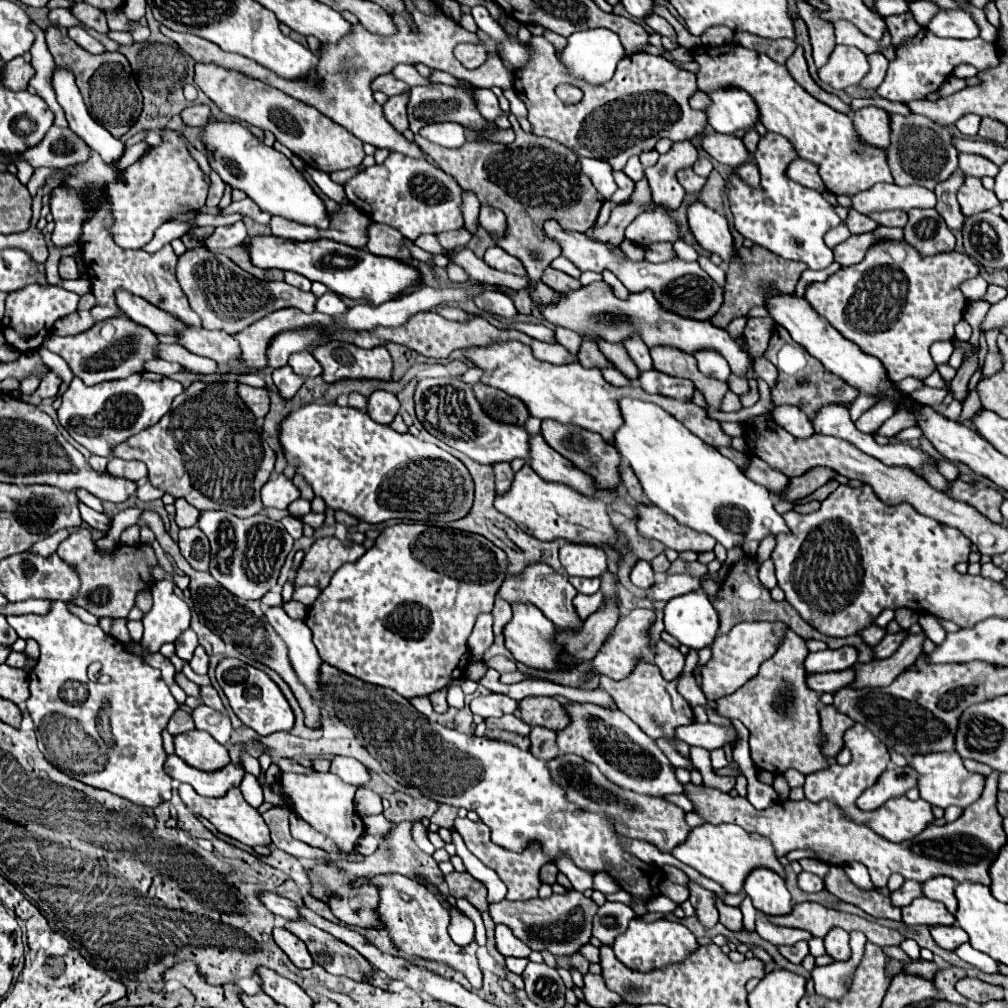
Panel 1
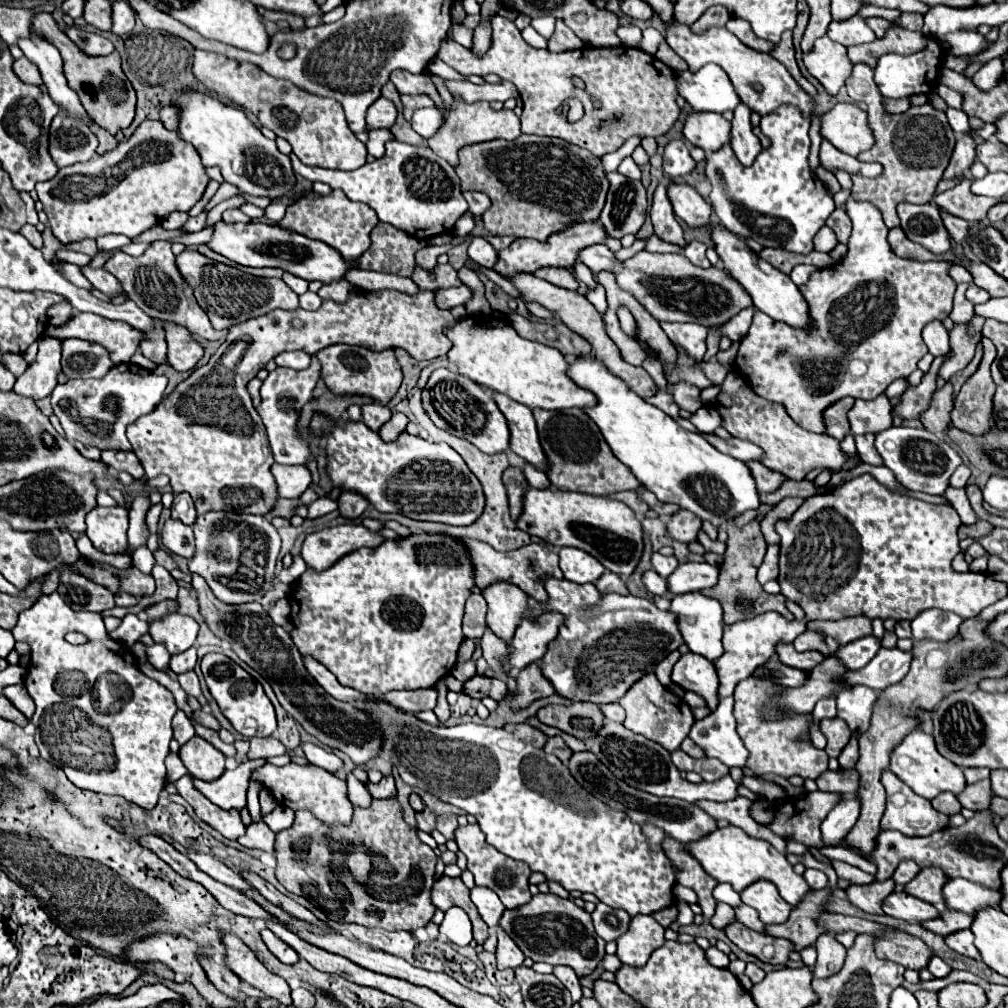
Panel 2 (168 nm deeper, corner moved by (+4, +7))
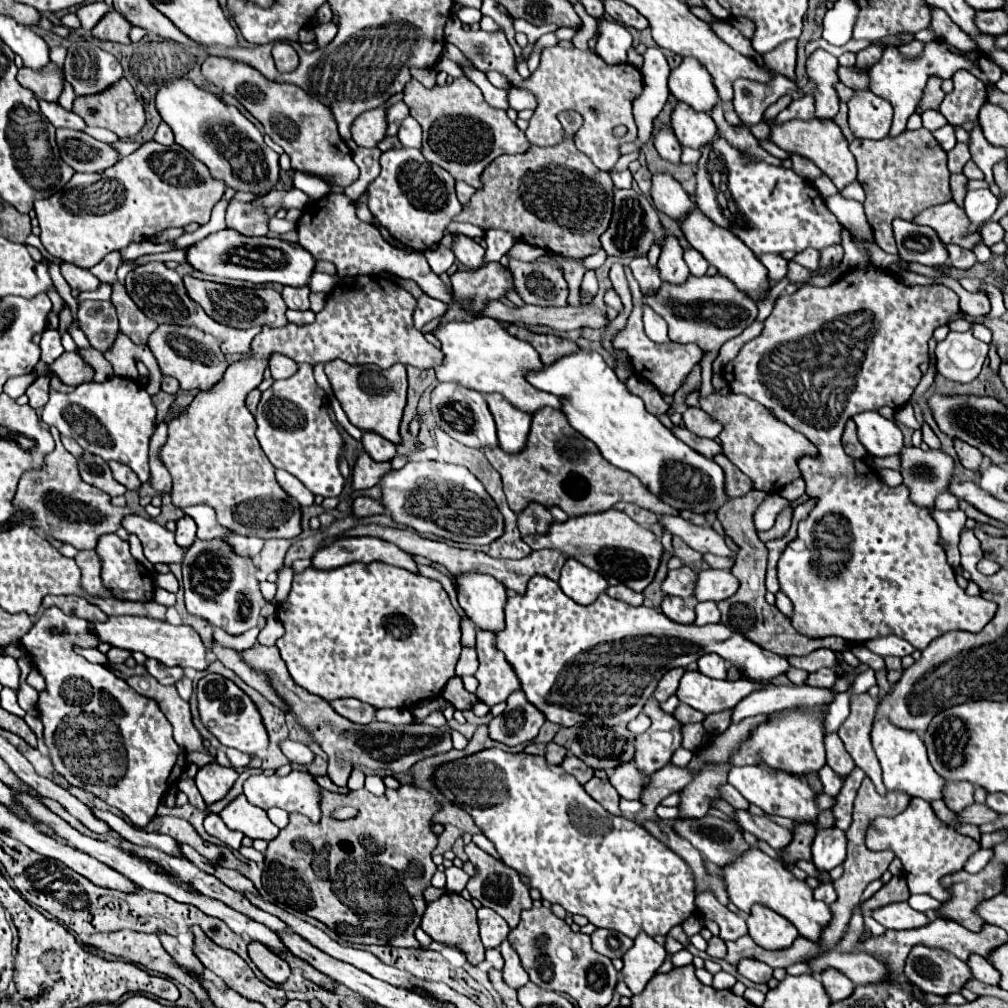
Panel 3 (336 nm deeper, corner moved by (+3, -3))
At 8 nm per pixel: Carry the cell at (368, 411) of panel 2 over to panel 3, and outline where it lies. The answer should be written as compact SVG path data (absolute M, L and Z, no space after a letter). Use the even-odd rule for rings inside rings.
M363 432L363 448L369 452L369 456L373 460L391 460L395 456L395 444L389 442L387 438L383 438L381 434L373 434L373 432Z

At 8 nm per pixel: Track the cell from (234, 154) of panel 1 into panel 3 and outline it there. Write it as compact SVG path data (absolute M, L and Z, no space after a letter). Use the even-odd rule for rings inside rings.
M175 80L171 84L167 84L163 90L159 90L157 94L157 110L161 114L161 118L169 124L169 128L175 134L175 142L179 146L183 146L189 154L193 154L197 160L201 160L211 176L215 180L223 180L225 186L233 188L233 190L243 190L243 192L253 192L253 194L269 194L271 190L277 188L279 180L281 180L281 168L279 168L279 154L273 152L265 142L263 142L263 134L255 128L255 124L251 120L247 120L235 106L227 106L225 102L221 102L215 94L197 88L191 80Z

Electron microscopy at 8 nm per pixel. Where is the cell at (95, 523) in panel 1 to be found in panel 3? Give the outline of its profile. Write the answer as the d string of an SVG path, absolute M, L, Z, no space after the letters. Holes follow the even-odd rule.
M103 534L97 540L95 552L101 560L101 578L119 600L151 600L153 578L147 580L147 568L141 566L129 552L129 542L117 534Z

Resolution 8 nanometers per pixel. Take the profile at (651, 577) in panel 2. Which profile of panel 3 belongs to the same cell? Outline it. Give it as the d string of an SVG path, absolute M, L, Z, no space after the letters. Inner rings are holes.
M665 596L663 602L661 602L661 610L667 618L675 620L675 622L681 622L681 624L693 624L693 618L695 618L695 610L689 608L685 604L683 598L679 596Z

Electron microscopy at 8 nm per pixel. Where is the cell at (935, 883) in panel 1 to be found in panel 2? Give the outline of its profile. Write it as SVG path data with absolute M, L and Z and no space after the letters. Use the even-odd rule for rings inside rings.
M954 878L944 886L944 900L948 908L974 914L980 908L1000 908L1000 890L984 888L982 884Z

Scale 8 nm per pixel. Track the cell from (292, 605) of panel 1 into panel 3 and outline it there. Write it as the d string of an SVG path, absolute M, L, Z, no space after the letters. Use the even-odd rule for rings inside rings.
M273 614L273 616L267 616L267 622L265 622L265 626L263 626L263 630L259 632L259 642L261 644L265 644L265 646L271 646L271 644L275 644L281 636L283 636L283 624L281 624L281 620Z

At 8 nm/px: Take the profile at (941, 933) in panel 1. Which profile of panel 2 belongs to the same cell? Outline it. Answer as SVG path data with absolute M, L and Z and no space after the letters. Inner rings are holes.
M960 930L960 932L954 932L954 934L946 936L946 944L948 944L952 950L956 950L958 954L976 960L976 958L978 958L978 948L974 946L972 938L974 938L974 936L972 936L970 930Z

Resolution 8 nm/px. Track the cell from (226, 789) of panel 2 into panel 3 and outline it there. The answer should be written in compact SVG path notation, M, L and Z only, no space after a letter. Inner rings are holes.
M243 794L221 810L221 818L227 824L227 828L239 830L253 840L263 838L269 842L279 834L279 828L269 820L267 812L249 804L249 800Z

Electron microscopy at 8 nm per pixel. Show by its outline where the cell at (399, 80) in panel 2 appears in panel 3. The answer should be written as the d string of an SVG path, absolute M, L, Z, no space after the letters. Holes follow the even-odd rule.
M455 78L451 84L433 88L411 80L403 90L403 102L411 108L411 116L423 126L421 152L425 158L451 172L455 180L467 182L473 188L481 184L481 170L497 156L521 154L531 146L515 122L511 122L503 110L491 108L481 90L467 78Z

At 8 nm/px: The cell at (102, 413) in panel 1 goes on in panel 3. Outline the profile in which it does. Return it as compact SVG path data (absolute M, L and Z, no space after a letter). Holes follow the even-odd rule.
M111 376L105 382L81 384L69 394L51 390L51 398L43 408L43 422L55 426L63 436L73 438L83 450L127 464L141 482L149 478L149 440L157 430L155 404L143 384L131 378Z

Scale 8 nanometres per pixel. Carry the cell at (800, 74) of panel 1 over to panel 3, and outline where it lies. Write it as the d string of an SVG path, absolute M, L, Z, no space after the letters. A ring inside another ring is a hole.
M789 40L789 42L783 42L781 46L773 48L771 52L767 52L763 56L765 64L769 70L789 78L789 80L795 80L795 56L797 56L797 40Z

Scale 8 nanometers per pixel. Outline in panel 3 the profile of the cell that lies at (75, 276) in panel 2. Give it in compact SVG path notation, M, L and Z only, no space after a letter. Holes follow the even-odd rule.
M89 300L87 304L79 304L79 322L81 322L81 330L85 332L85 336L89 338L91 346L99 352L105 352L119 330L119 322L117 322L117 314L115 314L115 306L111 300Z

